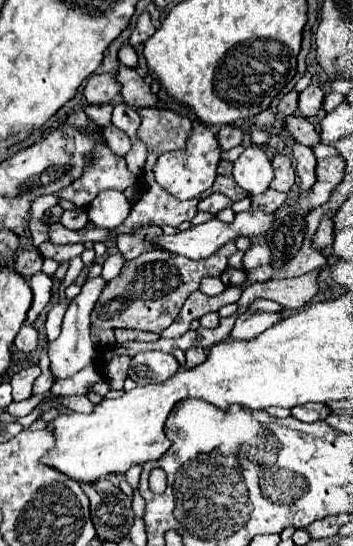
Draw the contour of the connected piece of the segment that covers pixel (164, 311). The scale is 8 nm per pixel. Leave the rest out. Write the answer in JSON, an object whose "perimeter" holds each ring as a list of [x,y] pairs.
{"perimeter":[[[235,242],[225,244],[217,254],[205,260],[191,260],[167,250],[145,252],[123,266],[123,272],[109,280],[105,292],[97,300],[91,312],[91,324],[97,328],[133,328],[161,334],[181,312],[181,306],[191,292],[199,290],[199,284],[207,276],[221,276],[229,266],[229,258],[237,252]]]}

